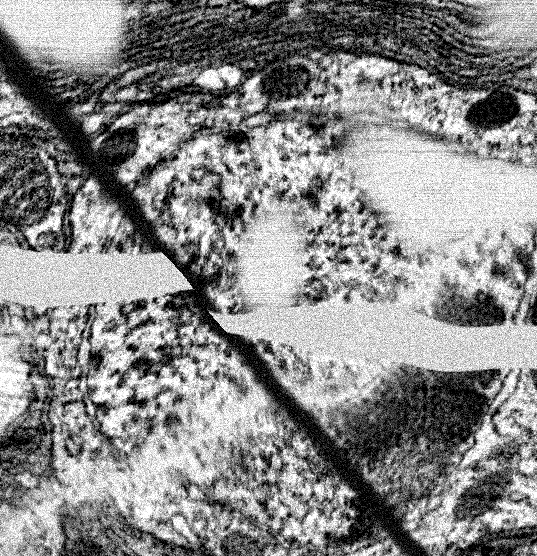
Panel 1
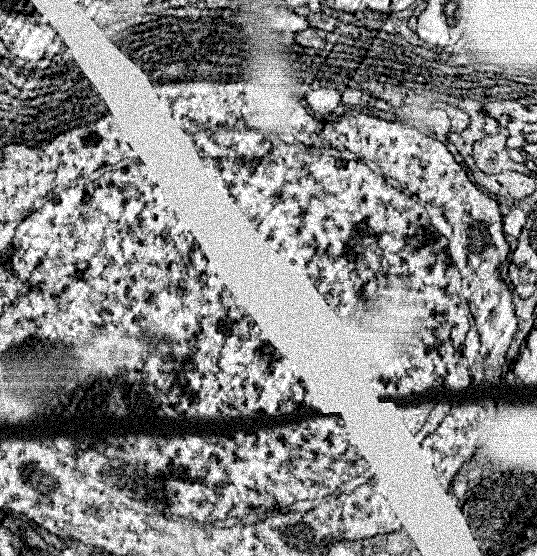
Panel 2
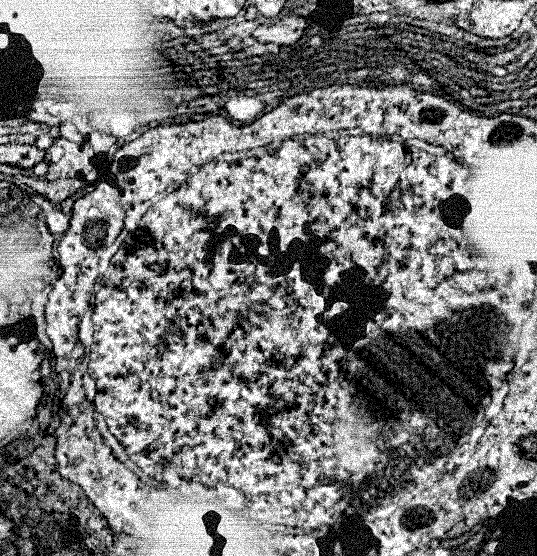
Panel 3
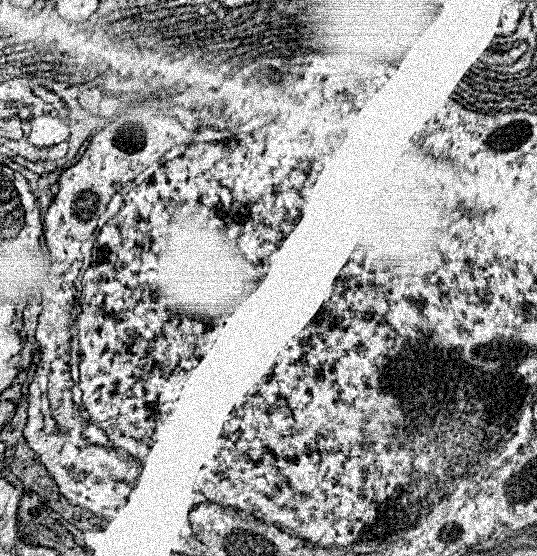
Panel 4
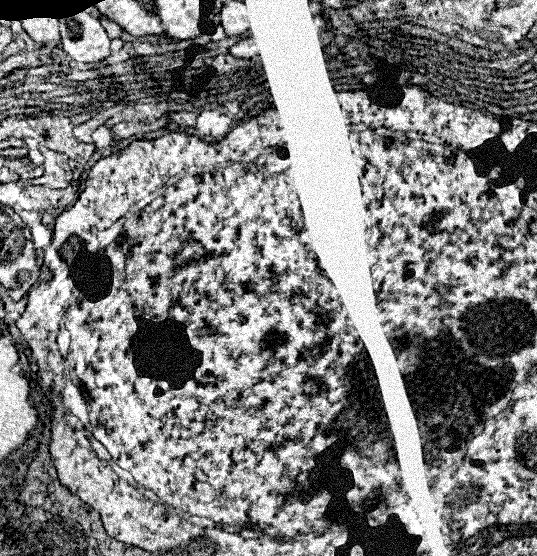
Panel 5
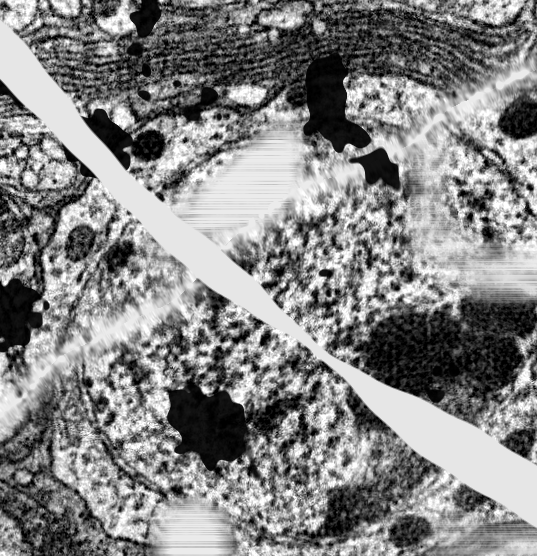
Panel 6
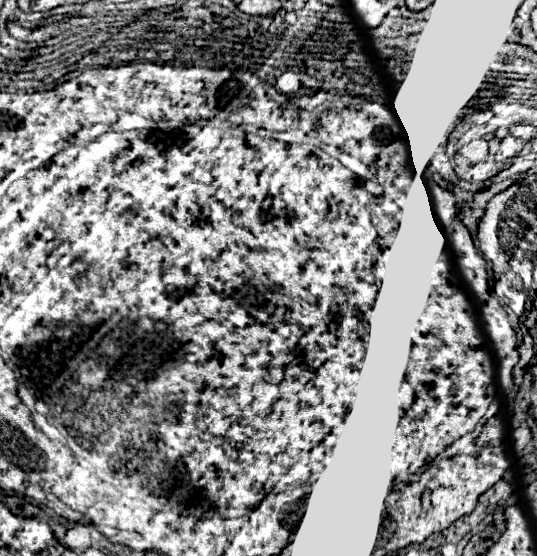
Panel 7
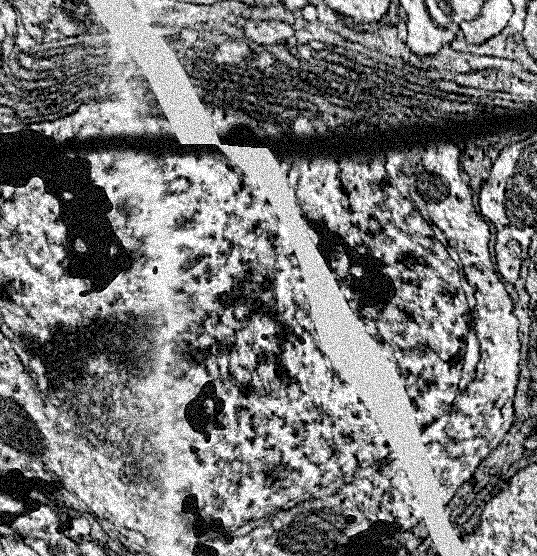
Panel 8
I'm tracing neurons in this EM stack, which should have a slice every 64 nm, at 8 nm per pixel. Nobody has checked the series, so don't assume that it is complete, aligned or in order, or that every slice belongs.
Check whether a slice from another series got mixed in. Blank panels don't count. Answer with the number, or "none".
none

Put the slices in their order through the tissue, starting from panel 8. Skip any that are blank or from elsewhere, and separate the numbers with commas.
8, 7, 4, 1, 6, 3, 2, 5

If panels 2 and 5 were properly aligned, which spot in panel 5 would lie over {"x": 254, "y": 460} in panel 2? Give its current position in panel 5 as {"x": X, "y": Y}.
{"x": 240, "y": 477}

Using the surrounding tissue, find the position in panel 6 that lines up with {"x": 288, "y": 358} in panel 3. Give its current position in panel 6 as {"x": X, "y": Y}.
{"x": 296, "y": 355}

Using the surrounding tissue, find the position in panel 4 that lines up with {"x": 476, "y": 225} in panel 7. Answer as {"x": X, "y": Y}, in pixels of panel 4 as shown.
{"x": 40, "y": 201}

